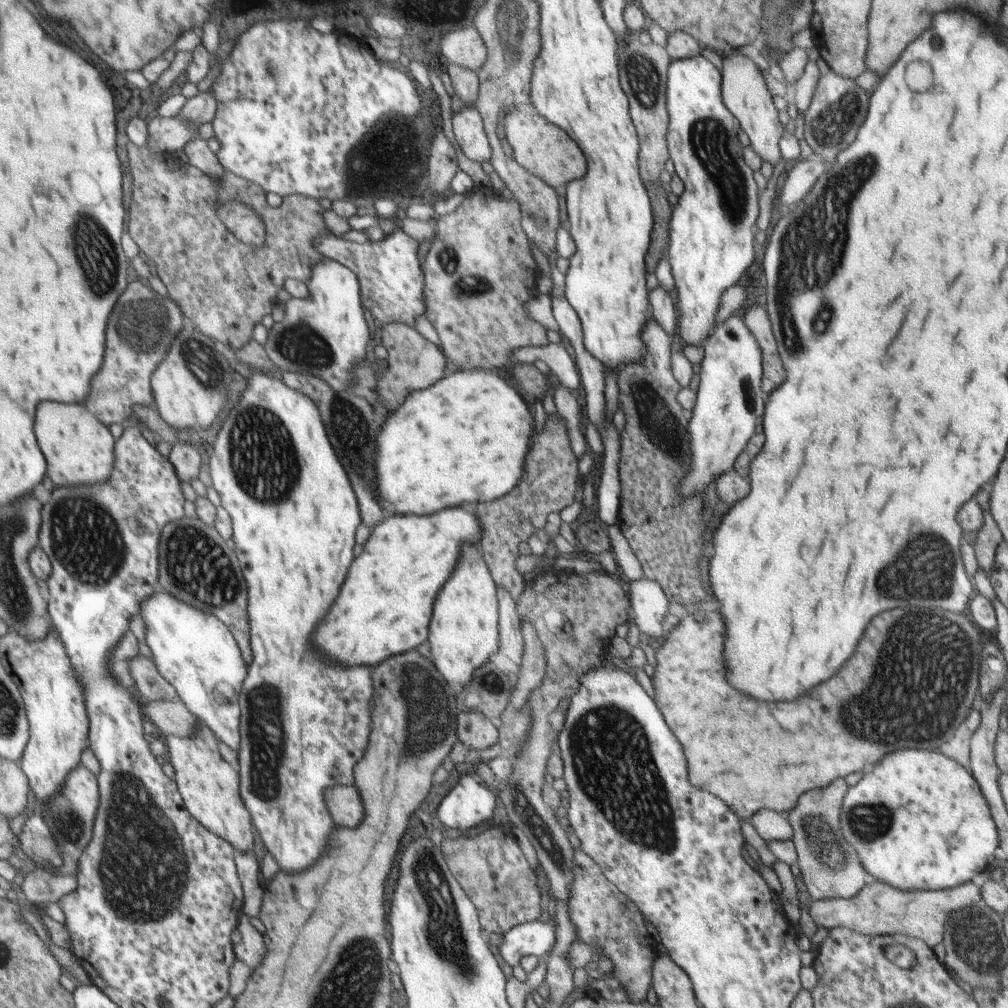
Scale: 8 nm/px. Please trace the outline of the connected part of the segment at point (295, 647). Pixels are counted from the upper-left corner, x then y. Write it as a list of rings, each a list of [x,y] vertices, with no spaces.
[[[253,370],[243,400],[229,414],[227,422],[223,423],[213,445],[209,465],[213,487],[221,498],[221,505],[227,508],[227,512],[231,512],[233,528],[235,528],[235,544],[237,544],[235,552],[239,552],[239,560],[243,564],[243,574],[247,576],[247,586],[251,588],[251,604],[249,604],[247,614],[251,616],[253,664],[249,668],[247,680],[243,682],[243,700],[241,700],[241,704],[243,704],[243,744],[241,744],[238,758],[240,780],[243,780],[243,802],[251,812],[252,820],[255,822],[254,826],[257,826],[265,846],[275,856],[281,870],[283,872],[303,872],[303,870],[311,868],[313,862],[317,862],[325,854],[325,850],[329,846],[329,836],[333,834],[335,820],[327,808],[325,790],[331,786],[337,786],[337,784],[355,786],[353,770],[355,770],[355,764],[359,762],[359,758],[363,756],[363,750],[367,746],[367,736],[370,736],[369,730],[373,730],[371,728],[372,720],[369,720],[369,706],[367,706],[371,700],[372,683],[372,678],[369,678],[369,666],[359,664],[359,666],[351,668],[351,666],[337,664],[331,658],[327,658],[325,654],[321,654],[321,650],[315,648],[313,640],[311,640],[317,624],[323,620],[323,614],[329,612],[331,602],[339,596],[341,584],[345,582],[349,568],[355,560],[353,548],[355,548],[355,532],[359,528],[359,502],[357,502],[353,486],[347,478],[347,472],[329,442],[325,424],[321,420],[319,404],[315,404],[315,400],[311,400],[311,396],[307,396],[305,392],[291,388],[283,377],[279,380],[279,378],[273,378],[271,373],[259,370]]]

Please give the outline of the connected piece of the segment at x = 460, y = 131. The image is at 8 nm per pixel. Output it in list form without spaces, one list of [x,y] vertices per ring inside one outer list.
[[[467,105],[451,117],[451,130],[461,152],[477,162],[490,159],[490,146],[483,130],[482,120],[473,105]]]

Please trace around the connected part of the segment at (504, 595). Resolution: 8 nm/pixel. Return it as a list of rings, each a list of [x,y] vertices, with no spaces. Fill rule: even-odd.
[[[503,588],[498,590],[499,600],[499,650],[504,655],[519,665],[522,650],[524,648],[523,639],[520,633],[516,602],[511,598],[511,594]]]

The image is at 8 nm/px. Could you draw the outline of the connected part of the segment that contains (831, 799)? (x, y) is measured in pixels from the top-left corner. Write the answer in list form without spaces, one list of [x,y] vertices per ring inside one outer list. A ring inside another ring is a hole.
[[[835,778],[827,788],[809,790],[799,796],[797,806],[784,814],[792,828],[792,842],[797,856],[801,879],[812,901],[823,898],[849,899],[865,884],[867,873],[851,846],[844,842],[839,830],[840,806],[847,790],[843,778]]]

